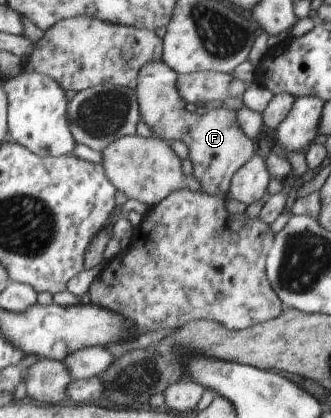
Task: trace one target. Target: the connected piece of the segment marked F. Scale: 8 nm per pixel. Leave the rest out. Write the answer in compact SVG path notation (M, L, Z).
M164 61L148 62L138 72L135 88L139 113L154 137L169 143L187 145L188 157L193 165L193 176L201 184L202 191L211 195L225 196L229 192L234 173L248 162L259 150L256 141L249 139L236 120L236 111L230 108L211 108L205 115L186 109L186 102L177 89L177 78Z

